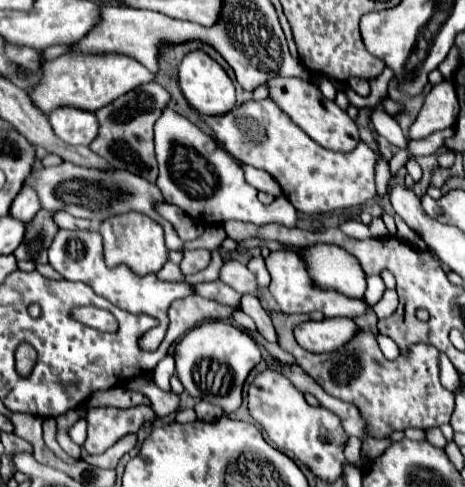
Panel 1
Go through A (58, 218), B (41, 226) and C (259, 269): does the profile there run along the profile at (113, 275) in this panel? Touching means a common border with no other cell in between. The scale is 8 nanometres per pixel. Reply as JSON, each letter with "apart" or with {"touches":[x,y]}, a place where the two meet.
{"A":{"touches":[74,229]},"B":{"touches":[49,246]},"C":"apart"}

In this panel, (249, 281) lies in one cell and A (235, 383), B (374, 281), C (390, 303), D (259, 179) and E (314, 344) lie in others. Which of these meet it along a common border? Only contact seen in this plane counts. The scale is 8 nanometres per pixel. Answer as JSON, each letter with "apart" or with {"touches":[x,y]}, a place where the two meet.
{"A":"apart","B":"apart","C":"apart","D":"apart","E":"apart"}

